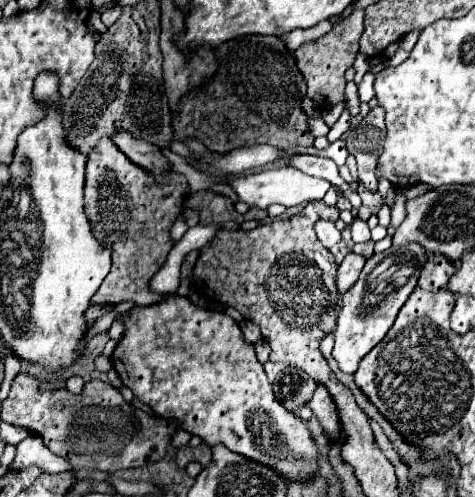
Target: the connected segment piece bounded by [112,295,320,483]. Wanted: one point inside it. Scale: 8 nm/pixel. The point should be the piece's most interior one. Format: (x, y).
(223, 396)

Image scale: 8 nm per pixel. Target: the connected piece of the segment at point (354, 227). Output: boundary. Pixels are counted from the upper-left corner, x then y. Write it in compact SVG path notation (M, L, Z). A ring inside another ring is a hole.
M355 217L351 224L351 236L354 242L367 242L371 239L371 230L367 222Z

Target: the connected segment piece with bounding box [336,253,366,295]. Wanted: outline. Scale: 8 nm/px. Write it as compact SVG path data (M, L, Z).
M348 253L346 255L346 259L338 267L338 275L336 275L336 283L338 283L338 293L340 295L344 295L352 287L352 283L360 275L364 263L366 263L366 259L362 255L356 255L356 253Z

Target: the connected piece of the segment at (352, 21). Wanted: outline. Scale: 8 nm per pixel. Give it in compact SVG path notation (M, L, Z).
M354 9L350 17L336 23L326 35L322 35L316 41L308 41L294 51L298 69L306 79L306 87L308 87L306 95L316 103L318 111L344 101L344 85L346 85L344 73L348 67L352 67L354 57L358 53L358 39L364 31L362 21L364 21L364 9Z

